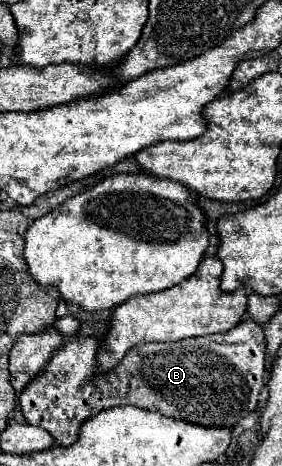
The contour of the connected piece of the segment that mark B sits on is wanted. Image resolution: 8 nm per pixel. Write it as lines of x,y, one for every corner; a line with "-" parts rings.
253,319
241,321
227,333
203,335
181,339
175,343
143,343
133,349
121,359
121,363
109,371
97,373
91,379
91,359
97,359
99,337
83,335
65,341
61,349
49,359
43,367
39,377
35,377
25,391
19,395
19,405
25,421
35,427
43,427
51,433
57,445
73,445
81,425
93,417
95,413
115,407
115,405
135,405
149,411
159,411
167,417
191,421
203,427
231,427
245,419
251,411
257,409
257,397
263,391
263,373
265,373
265,337
259,323

